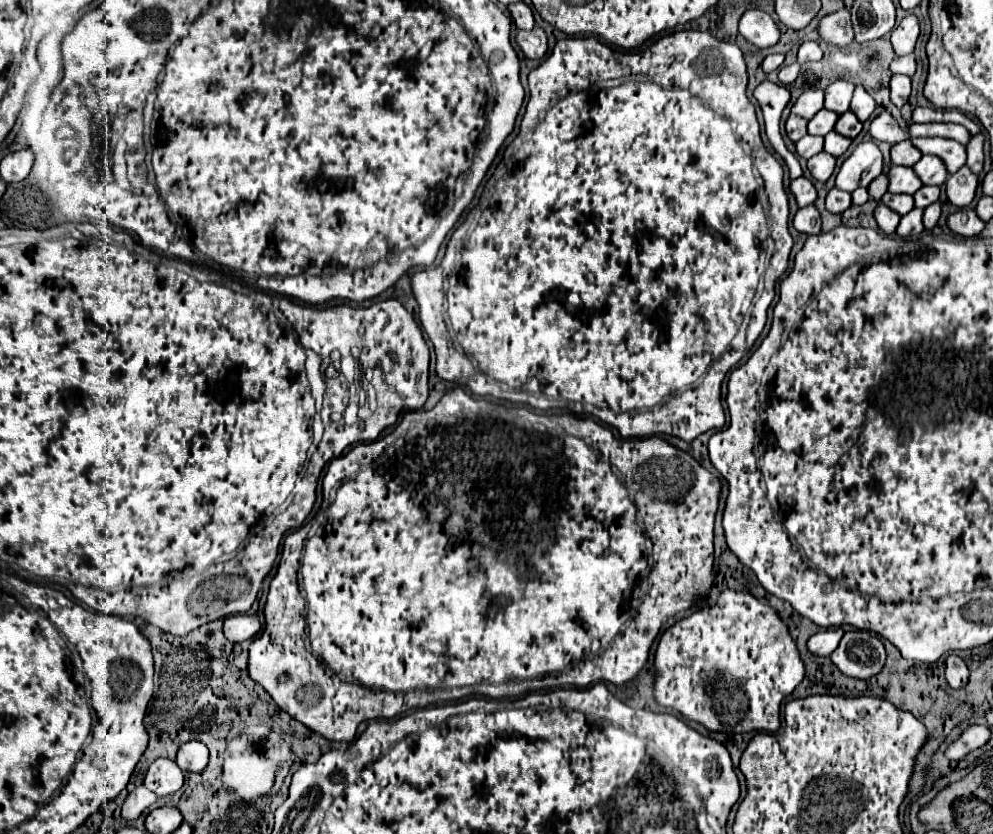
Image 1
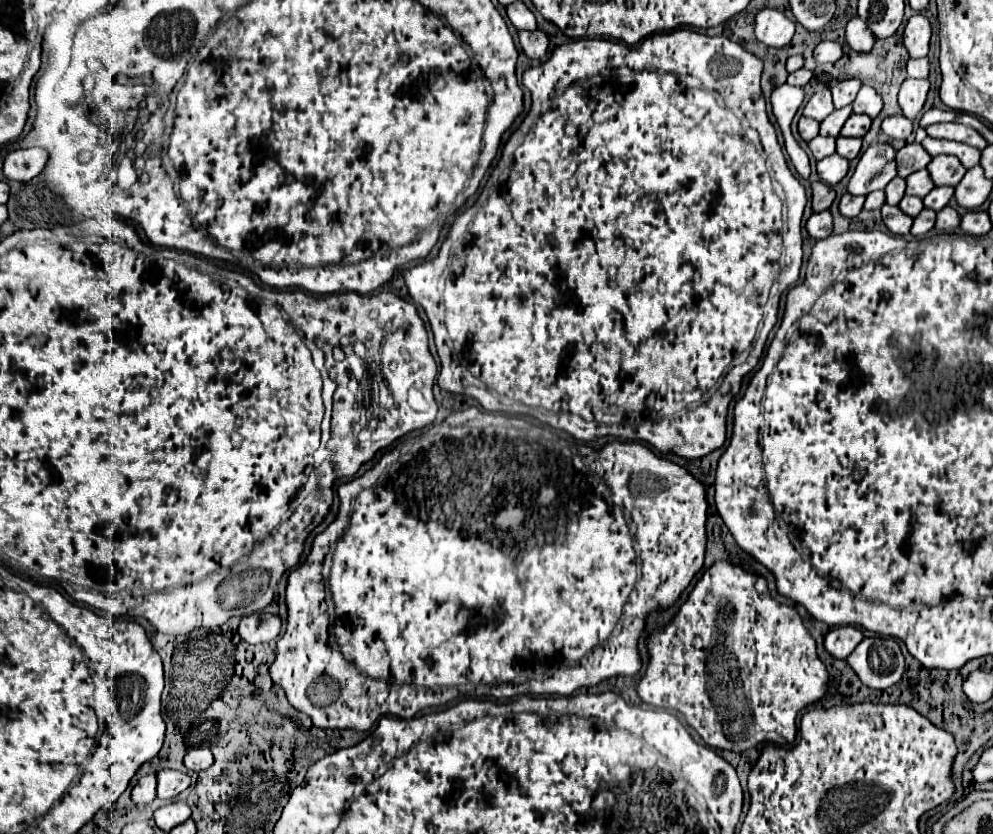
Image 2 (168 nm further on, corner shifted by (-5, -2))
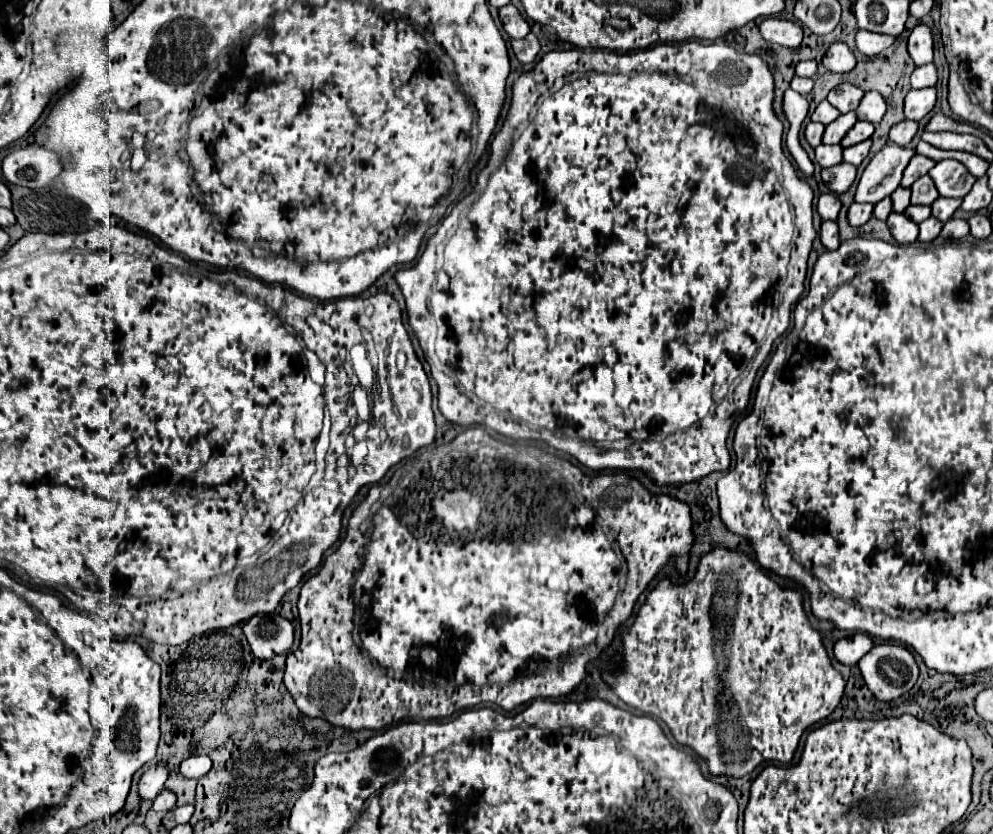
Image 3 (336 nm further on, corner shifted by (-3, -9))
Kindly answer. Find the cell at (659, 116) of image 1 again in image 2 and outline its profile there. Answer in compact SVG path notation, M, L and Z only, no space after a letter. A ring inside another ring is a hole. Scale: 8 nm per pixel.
M691 29L669 31L667 35L657 33L635 47L627 47L623 43L613 43L607 39L579 39L557 47L545 63L529 67L523 73L523 85L531 91L531 109L523 123L505 142L503 155L493 169L487 186L482 189L482 194L478 195L474 205L453 222L448 238L439 249L439 255L431 261L417 263L403 271L409 295L425 309L435 335L435 345L441 359L441 369L437 377L439 387L449 393L473 397L489 413L531 415L537 421L547 423L553 429L561 429L579 441L595 441L595 437L645 441L663 455L675 453L683 459L701 459L711 451L723 447L727 435L725 421L729 401L739 393L743 377L751 373L759 363L767 335L777 323L779 297L789 285L799 279L803 257L801 219L807 205L807 193L805 187L789 171L777 143L775 127L767 117L765 97L761 95L759 85L761 73L763 61L745 51L741 45L733 43L724 35L709 36ZM631 63L643 65L641 69L631 69ZM559 89L563 91L557 93ZM767 161L771 163L771 167ZM783 221L787 221L789 227L785 245L781 239ZM781 253L783 269L779 265ZM775 281L779 283L779 289L775 295L769 297ZM439 290L442 301L439 299ZM443 325L446 326L451 343L443 339ZM759 325L761 333L757 335ZM751 345L753 349L747 361L731 367L739 353L749 349ZM461 367L465 367L465 371L462 368L462 376L465 373L465 377L468 377L464 382ZM721 381L727 381L731 385L729 393L721 393Z

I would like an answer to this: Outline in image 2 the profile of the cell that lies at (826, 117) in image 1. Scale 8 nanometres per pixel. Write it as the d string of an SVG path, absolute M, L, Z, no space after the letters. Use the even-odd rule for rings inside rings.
M847 105L843 109L835 109L829 117L825 117L825 121L821 123L821 135L831 135L831 137L839 137L841 127L845 125L845 121L849 119L849 115L853 113L853 107Z

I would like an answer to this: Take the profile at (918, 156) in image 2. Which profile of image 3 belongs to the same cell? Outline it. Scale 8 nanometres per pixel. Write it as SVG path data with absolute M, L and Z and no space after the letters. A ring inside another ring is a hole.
M915 154L915 156L911 158L911 162L909 162L909 166L907 166L905 172L903 172L901 186L903 186L903 188L909 188L919 176L925 176L933 166L935 166L933 160L925 158L925 156L921 156L921 154Z

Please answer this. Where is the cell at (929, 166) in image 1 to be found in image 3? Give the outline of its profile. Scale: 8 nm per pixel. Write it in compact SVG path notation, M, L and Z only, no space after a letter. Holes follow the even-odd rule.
M941 160L929 170L931 180L935 182L939 196L949 196L949 198L963 198L973 182L977 180L967 172L967 168L957 162L957 160Z

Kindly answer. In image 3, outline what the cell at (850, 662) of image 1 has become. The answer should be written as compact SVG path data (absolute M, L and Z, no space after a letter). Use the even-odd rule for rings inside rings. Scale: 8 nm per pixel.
M877 644L859 660L861 676L877 700L889 702L913 688L919 668L901 644Z

